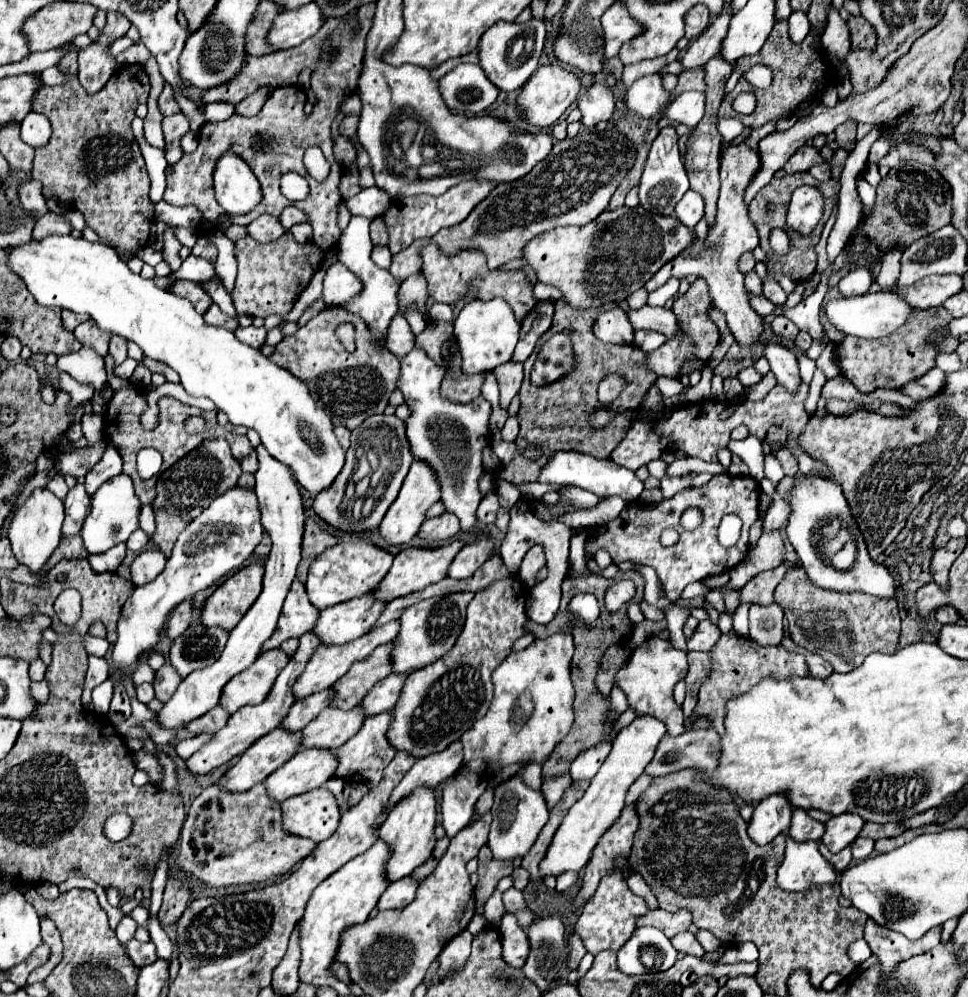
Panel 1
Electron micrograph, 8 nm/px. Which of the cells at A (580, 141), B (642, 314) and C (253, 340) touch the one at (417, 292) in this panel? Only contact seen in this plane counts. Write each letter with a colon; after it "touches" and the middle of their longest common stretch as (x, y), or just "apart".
A: touches (409, 276)
B: apart
C: apart

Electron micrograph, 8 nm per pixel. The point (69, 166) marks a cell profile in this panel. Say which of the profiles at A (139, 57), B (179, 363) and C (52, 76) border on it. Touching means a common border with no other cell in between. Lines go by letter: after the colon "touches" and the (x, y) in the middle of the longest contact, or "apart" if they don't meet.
A: touches (131, 63)
B: touches (118, 253)
C: touches (62, 82)

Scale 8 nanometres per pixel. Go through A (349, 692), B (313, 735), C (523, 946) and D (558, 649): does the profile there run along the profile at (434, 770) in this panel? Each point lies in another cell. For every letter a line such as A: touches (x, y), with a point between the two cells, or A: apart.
A: apart
B: apart
C: apart
D: touches (462, 753)

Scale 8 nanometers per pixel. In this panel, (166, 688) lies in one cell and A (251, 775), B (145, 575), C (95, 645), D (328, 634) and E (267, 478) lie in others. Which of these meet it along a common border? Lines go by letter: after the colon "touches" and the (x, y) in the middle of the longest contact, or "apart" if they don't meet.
A: apart
B: apart
C: apart
D: apart
E: touches (174, 692)

